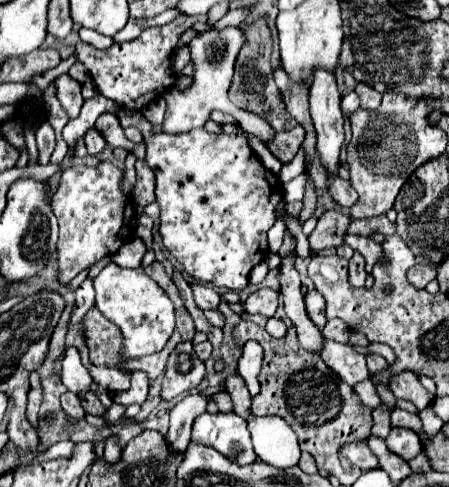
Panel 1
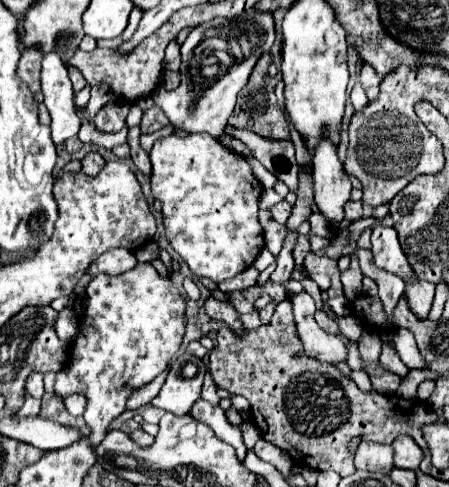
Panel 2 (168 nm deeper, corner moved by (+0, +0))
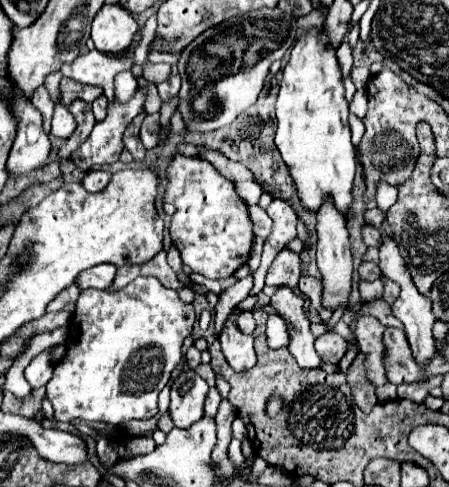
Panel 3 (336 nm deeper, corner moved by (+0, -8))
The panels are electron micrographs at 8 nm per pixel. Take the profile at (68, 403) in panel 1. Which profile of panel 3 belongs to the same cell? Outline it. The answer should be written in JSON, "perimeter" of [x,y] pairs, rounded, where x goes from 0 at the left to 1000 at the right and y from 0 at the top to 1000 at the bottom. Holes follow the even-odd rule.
{"perimeter":[[[98,719],[62,747],[62,756],[53,760],[53,776],[67,784],[71,797],[89,797],[107,789],[107,780],[116,776],[116,760],[116,719]]]}

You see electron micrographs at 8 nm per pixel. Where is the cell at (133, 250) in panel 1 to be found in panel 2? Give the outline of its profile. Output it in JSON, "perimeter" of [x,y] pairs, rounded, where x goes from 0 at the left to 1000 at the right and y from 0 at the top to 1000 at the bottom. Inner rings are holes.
{"perimeter":[[[249,509],[241,517],[232,517],[200,550],[196,559],[205,567],[232,559],[232,563],[245,563],[245,567],[263,567],[263,563],[276,563],[285,559],[290,550],[298,550],[307,542],[303,526],[294,513],[281,513],[281,509]]]}

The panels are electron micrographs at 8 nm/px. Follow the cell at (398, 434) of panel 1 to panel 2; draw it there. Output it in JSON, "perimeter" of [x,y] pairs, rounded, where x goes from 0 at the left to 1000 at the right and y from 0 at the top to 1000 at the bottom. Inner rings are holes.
{"perimeter":[[[886,895],[873,908],[873,920],[878,920],[878,957],[909,961],[909,965],[931,961],[935,945],[940,945],[940,924],[913,895]]]}

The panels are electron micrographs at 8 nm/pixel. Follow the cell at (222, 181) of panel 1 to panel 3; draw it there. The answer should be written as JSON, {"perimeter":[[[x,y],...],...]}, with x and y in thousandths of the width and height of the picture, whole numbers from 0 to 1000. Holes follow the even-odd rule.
{"perimeter":[[[396,316],[374,345],[365,415],[392,423],[379,485],[405,522],[405,538],[459,571],[508,571],[548,542],[561,509],[561,456],[552,423],[530,407],[521,378],[490,361],[459,329]]]}

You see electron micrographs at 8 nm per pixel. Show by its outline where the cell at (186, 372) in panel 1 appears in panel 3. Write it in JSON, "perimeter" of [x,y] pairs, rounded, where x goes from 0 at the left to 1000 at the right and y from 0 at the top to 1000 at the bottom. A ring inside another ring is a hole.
{"perimeter":[[[419,760],[383,789],[379,850],[392,879],[419,879],[454,854],[463,789],[432,760]]]}

